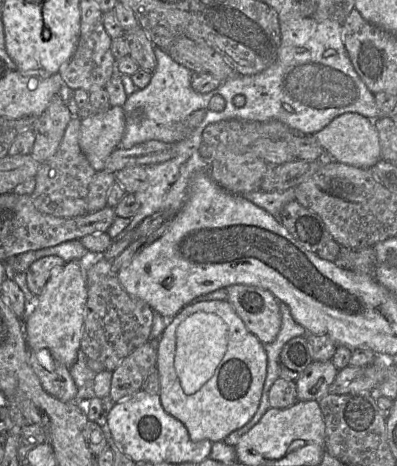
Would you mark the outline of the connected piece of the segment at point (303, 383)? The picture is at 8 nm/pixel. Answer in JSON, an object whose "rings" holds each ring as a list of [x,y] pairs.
{"rings":[[[332,360],[319,362],[312,361],[302,375],[295,381],[297,400],[316,400],[330,393],[338,373]]]}

